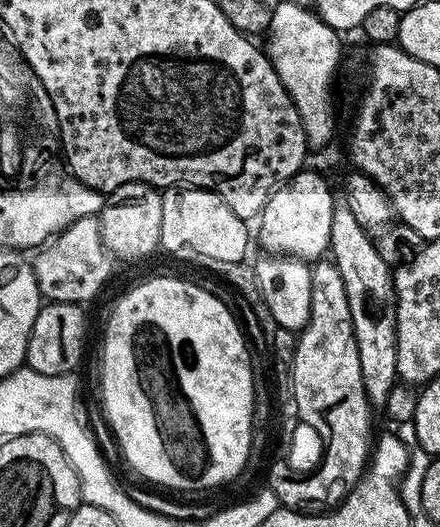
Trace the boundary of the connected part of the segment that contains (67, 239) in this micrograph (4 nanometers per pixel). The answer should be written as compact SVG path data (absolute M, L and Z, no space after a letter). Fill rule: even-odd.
M96 216L81 217L77 221L70 223L64 231L54 236L42 249L34 252L35 259L30 260L31 268L37 281L37 289L44 300L53 303L77 303L87 305L90 299L95 299L99 295L99 290L107 283L107 278L111 275L112 256L109 254L107 246L103 244L101 237L101 225Z

